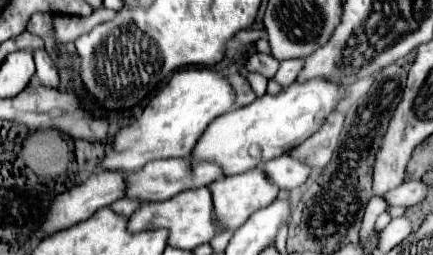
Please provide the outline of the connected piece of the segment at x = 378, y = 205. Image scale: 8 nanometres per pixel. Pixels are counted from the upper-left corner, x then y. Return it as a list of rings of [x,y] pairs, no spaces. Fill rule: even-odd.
[[[373,197],[367,205],[367,211],[365,211],[365,219],[363,219],[363,227],[361,227],[361,237],[369,237],[373,233],[373,225],[375,225],[375,219],[385,211],[389,209],[389,203],[385,203],[383,197]]]

